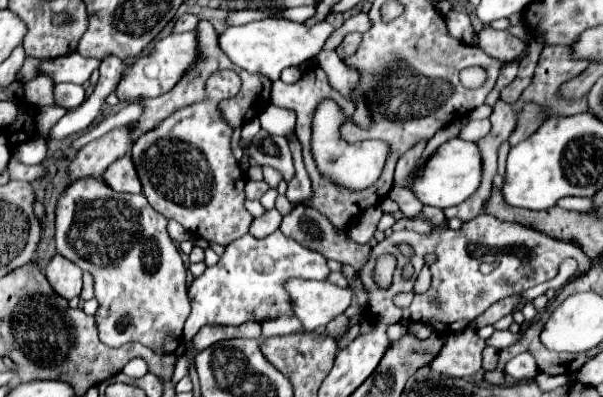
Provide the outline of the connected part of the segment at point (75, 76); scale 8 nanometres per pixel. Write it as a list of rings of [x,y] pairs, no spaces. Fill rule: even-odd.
[[[79,53],[63,55],[59,59],[47,59],[43,61],[37,69],[39,75],[49,75],[53,79],[53,85],[57,83],[85,83],[95,69],[99,69],[101,61],[99,59],[87,59],[81,57]]]

